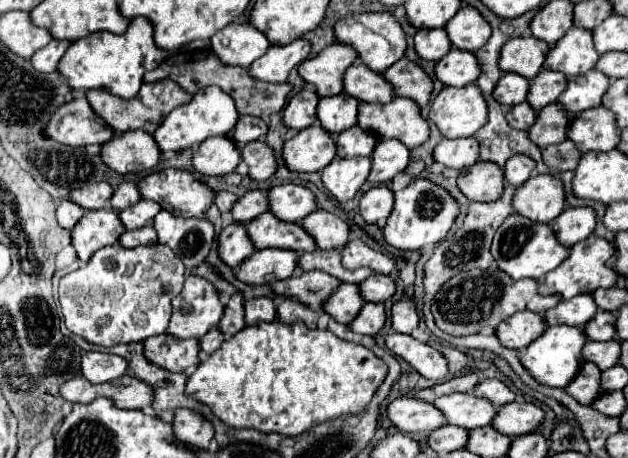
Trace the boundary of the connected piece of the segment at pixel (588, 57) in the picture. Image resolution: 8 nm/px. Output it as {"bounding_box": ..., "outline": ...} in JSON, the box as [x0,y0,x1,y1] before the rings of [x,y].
{"bounding_box":[546,28,600,78],"outline":[[[572,28],[562,40],[558,40],[546,58],[546,68],[558,70],[568,78],[580,76],[596,66],[600,54],[594,48],[592,32],[586,28]]]}

